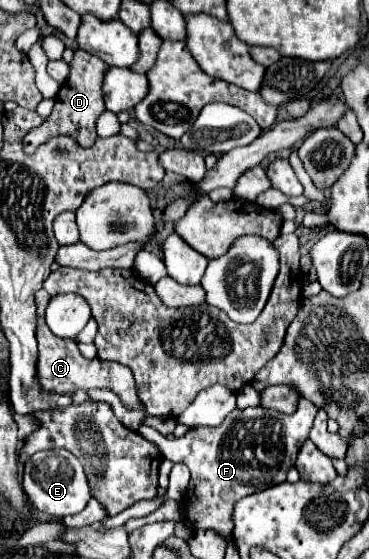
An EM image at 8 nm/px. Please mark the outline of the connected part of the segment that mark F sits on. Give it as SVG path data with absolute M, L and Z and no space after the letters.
M298 400L298 408L294 414L282 414L276 410L264 410L260 406L248 408L248 410L232 410L226 420L216 428L192 428L188 434L180 438L167 438L162 436L155 429L142 424L138 432L149 441L155 443L164 458L172 462L184 462L190 468L190 484L184 498L184 510L186 520L194 530L214 530L220 534L226 542L232 542L232 508L234 504L258 490L264 490L268 486L280 484L286 480L286 472L296 462L296 454L304 440L308 440L308 428L312 426L312 420L316 416L318 408L306 400Z

